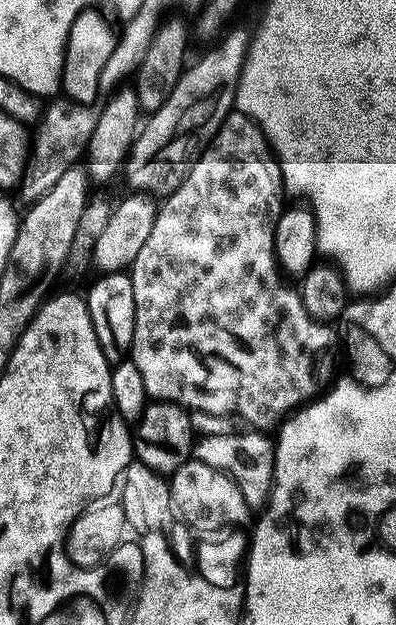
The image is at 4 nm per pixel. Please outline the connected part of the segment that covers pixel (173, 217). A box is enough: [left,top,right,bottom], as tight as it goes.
[129,109,327,429]

